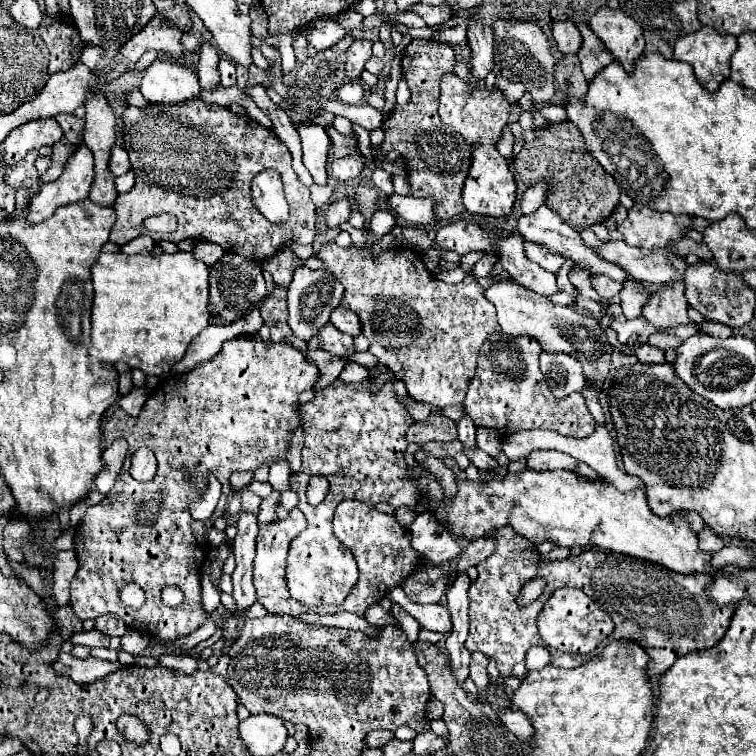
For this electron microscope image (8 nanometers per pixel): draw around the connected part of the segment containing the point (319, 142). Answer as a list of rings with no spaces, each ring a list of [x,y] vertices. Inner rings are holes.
[[[301,124],[297,126],[303,144],[303,164],[313,176],[313,182],[319,186],[327,184],[327,152],[329,152],[329,136],[325,128],[319,124]]]

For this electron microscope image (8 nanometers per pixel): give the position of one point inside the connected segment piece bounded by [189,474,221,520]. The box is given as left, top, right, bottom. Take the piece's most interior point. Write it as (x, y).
(201, 509)

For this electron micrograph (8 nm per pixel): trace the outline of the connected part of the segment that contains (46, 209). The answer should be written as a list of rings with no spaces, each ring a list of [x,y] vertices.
[[[81,144],[73,156],[67,160],[67,166],[55,182],[41,184],[41,192],[33,198],[27,218],[29,222],[41,222],[49,218],[59,206],[85,200],[93,182],[93,154]]]

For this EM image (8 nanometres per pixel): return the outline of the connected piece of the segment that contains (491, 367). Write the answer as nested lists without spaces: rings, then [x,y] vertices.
[[[495,332],[493,338],[483,342],[477,358],[477,372],[469,384],[467,398],[463,402],[475,426],[495,428],[503,436],[535,428],[555,430],[571,438],[585,438],[593,432],[595,420],[579,392],[557,400],[549,390],[539,370],[541,352],[543,350],[539,342],[529,336],[505,336]]]

